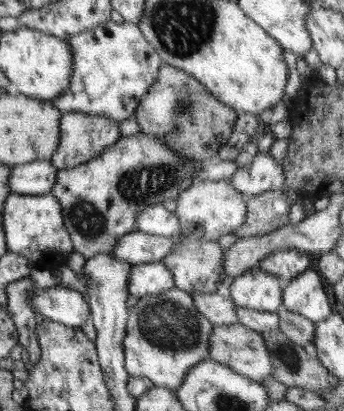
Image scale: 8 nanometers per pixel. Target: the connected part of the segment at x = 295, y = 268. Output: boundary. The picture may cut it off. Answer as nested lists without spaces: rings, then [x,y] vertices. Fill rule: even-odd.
[[[284,249],[268,254],[259,263],[259,269],[281,280],[282,289],[287,283],[310,269],[310,254],[296,249]]]

